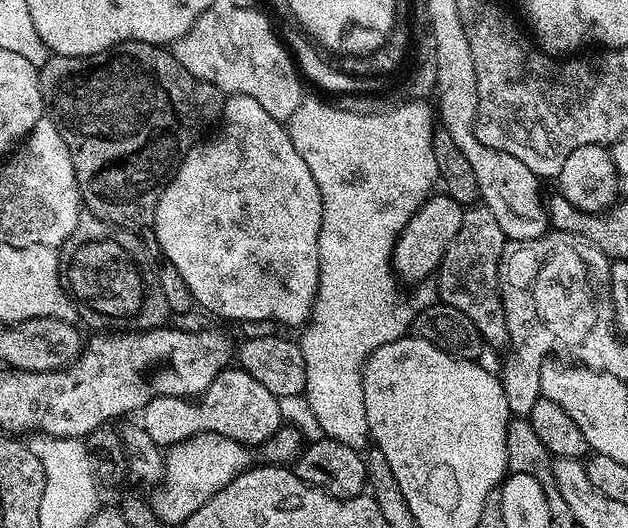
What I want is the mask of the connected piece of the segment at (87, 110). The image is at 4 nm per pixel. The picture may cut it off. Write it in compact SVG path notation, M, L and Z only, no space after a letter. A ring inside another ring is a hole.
M122 41L113 51L104 53L93 53L91 57L60 57L57 55L47 56L46 62L38 69L38 82L42 92L42 108L45 116L50 118L52 123L60 131L68 151L72 155L72 167L78 180L78 192L83 206L88 208L89 216L98 217L109 225L115 225L126 229L141 237L143 242L154 241L154 216L160 195L173 181L178 174L182 161L190 154L193 145L199 144L207 136L210 128L213 130L220 121L220 106L224 100L222 90L217 89L212 83L204 79L196 79L196 75L189 73L183 65L176 60L169 48L143 41Z

